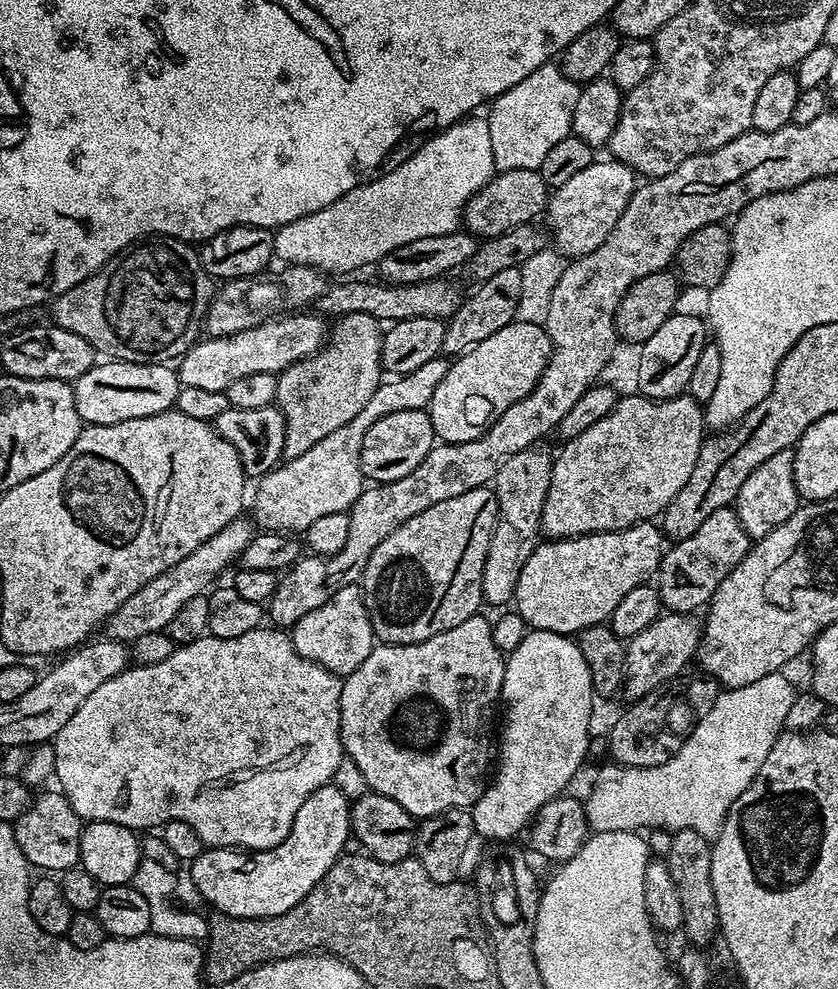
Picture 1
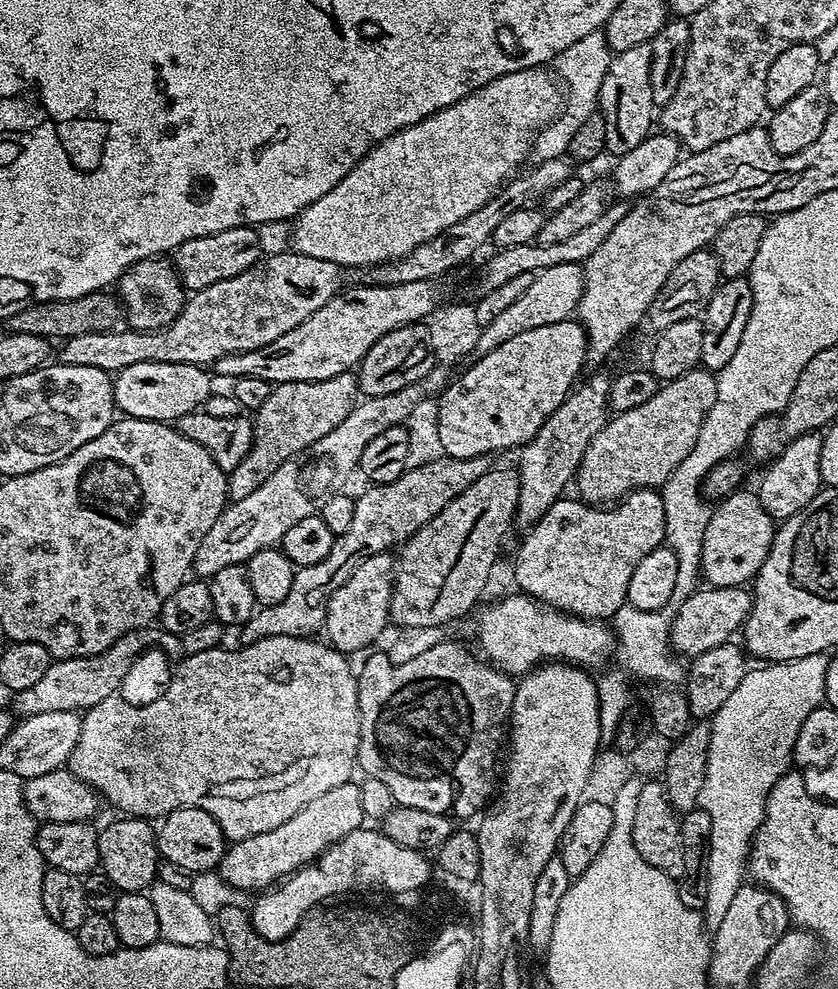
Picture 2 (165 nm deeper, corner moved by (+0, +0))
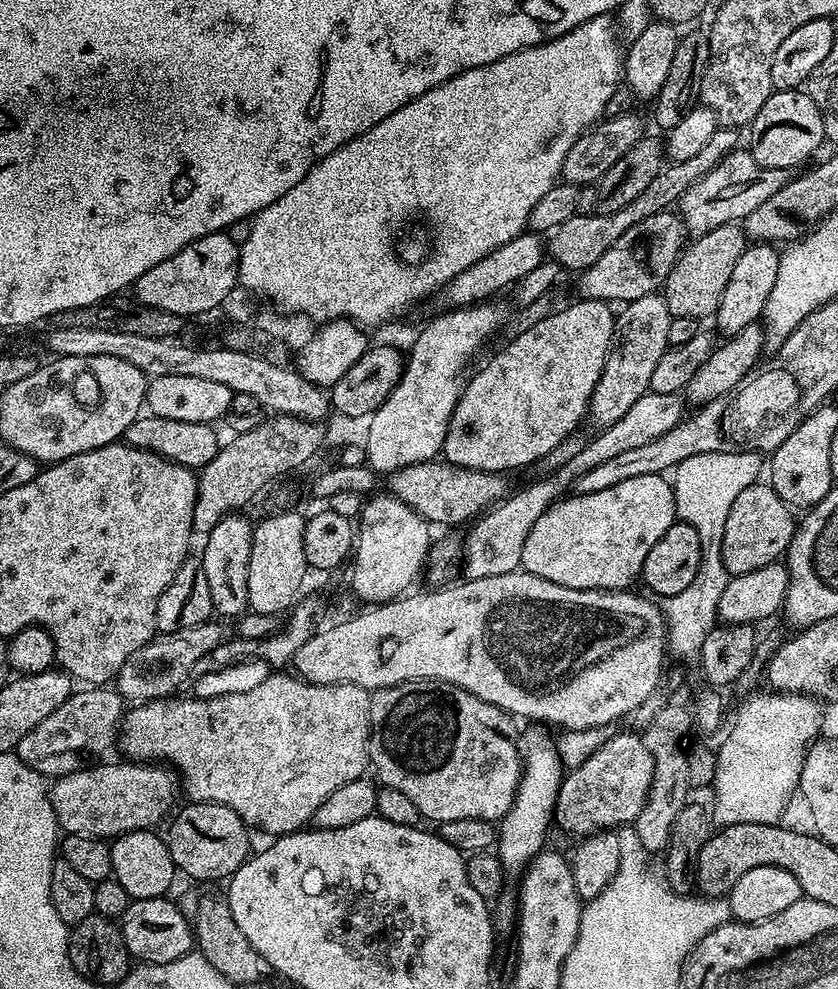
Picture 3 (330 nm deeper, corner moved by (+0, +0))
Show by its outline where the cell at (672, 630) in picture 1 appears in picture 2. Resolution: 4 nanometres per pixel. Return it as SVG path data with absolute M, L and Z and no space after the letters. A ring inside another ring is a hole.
M701 587L692 592L690 598L675 609L672 617L672 635L670 648L673 653L681 657L695 658L706 650L714 650L718 646L729 643L732 636L741 631L752 609L752 594L747 587L714 588Z

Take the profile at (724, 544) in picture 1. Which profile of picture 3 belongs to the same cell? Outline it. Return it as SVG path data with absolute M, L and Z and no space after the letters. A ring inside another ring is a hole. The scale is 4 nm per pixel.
M757 482L746 486L738 494L730 515L726 518L726 534L722 538L722 556L729 577L750 574L750 570L762 570L762 566L775 564L787 553L796 533L798 523L793 509L772 489L771 483Z

